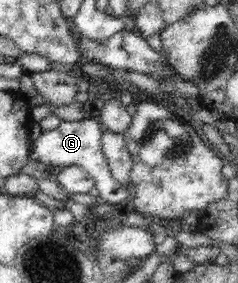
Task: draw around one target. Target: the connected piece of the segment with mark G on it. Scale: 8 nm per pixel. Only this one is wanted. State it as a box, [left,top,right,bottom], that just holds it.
[29,116,131,208]

